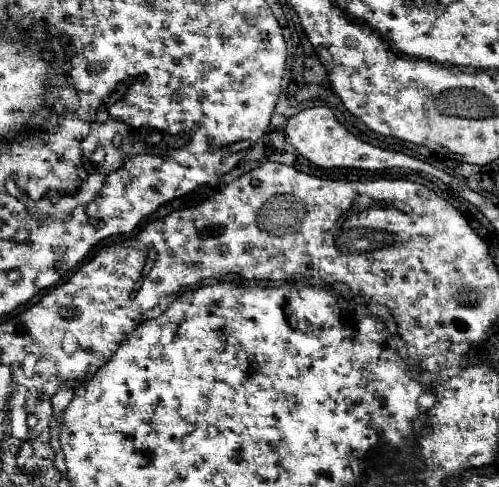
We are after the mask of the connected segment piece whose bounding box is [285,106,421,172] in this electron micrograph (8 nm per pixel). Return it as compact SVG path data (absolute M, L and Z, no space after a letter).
M327 106L319 108L307 108L289 118L285 134L289 142L295 146L295 150L313 162L319 168L363 168L363 170L383 170L383 168L409 168L415 172L421 172L421 160L407 156L403 152L385 150L373 144L367 144L353 136Z

